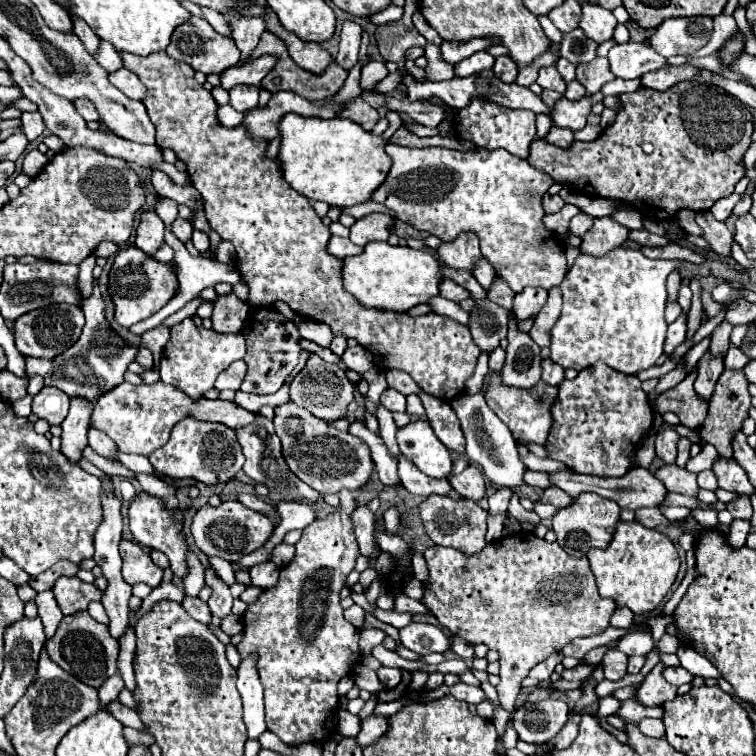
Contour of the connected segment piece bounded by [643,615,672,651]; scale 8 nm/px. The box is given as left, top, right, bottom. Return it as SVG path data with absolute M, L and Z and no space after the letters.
M672 615L670 617L654 616L643 621L651 628L651 633L654 638L654 651L657 651L659 639L666 633L666 627L672 622Z

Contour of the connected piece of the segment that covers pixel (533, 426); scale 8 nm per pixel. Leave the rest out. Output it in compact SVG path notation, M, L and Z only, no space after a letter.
M488 371L484 377L484 399L488 403L488 407L492 407L492 411L496 411L496 415L500 415L500 419L510 427L514 439L518 445L546 445L548 441L548 433L552 429L552 413L550 407L558 397L558 389L544 383L542 379L532 387L532 389L520 389L520 387L510 387L502 383L500 371Z

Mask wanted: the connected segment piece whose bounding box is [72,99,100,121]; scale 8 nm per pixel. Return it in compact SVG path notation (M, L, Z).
M76 99L76 101L72 101L72 103L74 103L76 111L78 111L86 121L100 121L98 115L96 115L96 111L94 111L94 107L92 107L92 103L88 103L86 99Z

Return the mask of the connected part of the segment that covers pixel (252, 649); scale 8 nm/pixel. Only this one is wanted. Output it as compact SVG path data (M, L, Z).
M340 491L338 497L340 507L334 513L324 519L316 519L306 529L302 529L302 537L296 543L296 555L280 569L278 583L264 589L260 597L248 605L244 613L242 641L236 645L242 659L258 655L256 669L264 687L266 727L286 745L324 741L334 733L334 715L338 711L336 685L340 677L348 675L354 663L362 659L358 651L358 629L342 617L340 607L340 589L346 585L346 577L354 569L354 561L360 555L350 521L356 503L350 491Z

